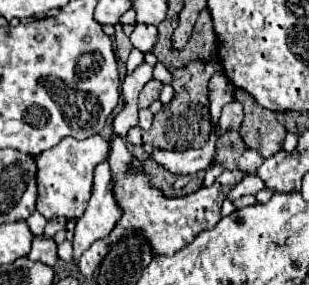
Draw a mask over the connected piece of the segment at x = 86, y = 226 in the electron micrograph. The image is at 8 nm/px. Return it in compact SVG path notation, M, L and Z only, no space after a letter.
M107 164L97 166L93 180L93 196L87 210L77 220L73 238L73 264L77 266L81 254L99 238L109 236L121 218L121 208L117 206L111 192L111 172Z

